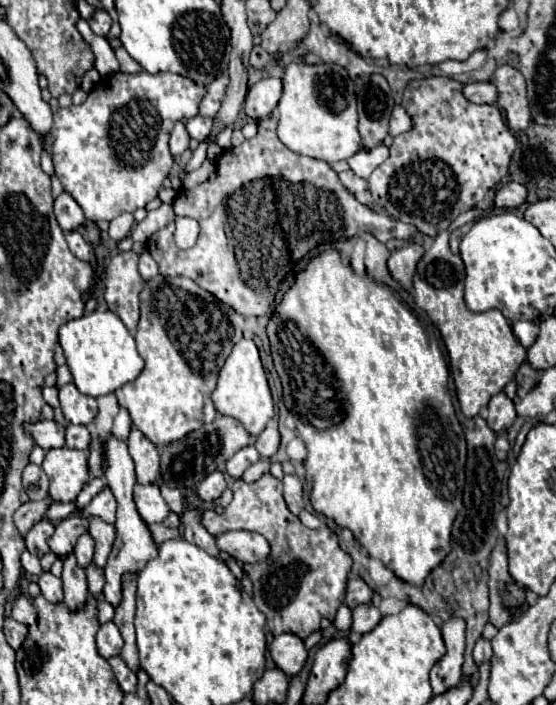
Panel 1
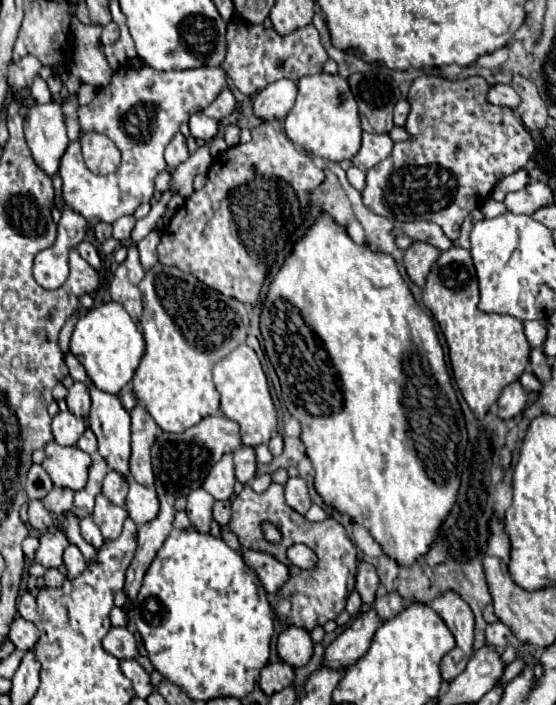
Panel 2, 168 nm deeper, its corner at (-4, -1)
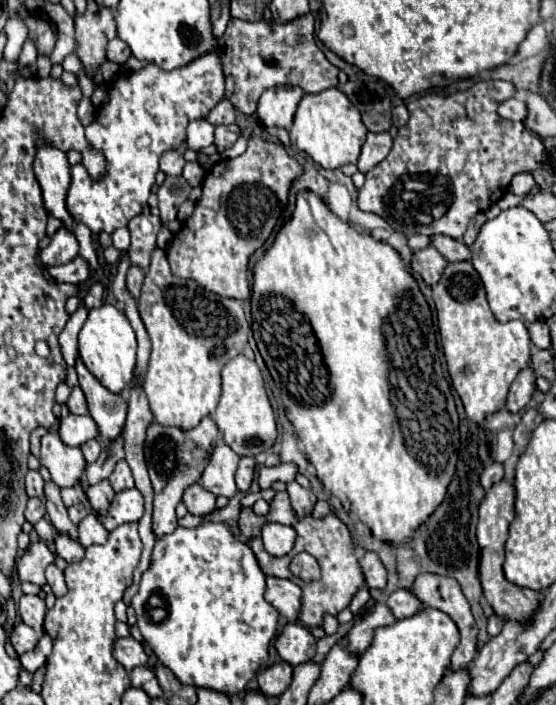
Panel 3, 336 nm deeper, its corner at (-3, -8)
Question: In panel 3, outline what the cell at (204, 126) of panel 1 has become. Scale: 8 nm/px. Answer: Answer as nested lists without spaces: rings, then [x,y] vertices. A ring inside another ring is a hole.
[[[207,119],[191,121],[187,125],[187,147],[193,151],[199,151],[203,147],[209,147],[213,143],[213,125],[207,123]]]

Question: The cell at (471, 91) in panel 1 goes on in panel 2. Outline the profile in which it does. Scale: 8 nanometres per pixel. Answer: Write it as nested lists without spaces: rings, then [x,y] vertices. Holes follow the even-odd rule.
[[[494,84],[490,90],[488,90],[488,96],[486,100],[490,104],[496,104],[496,106],[506,106],[506,108],[516,108],[520,104],[520,96],[514,92],[512,86],[508,84]]]

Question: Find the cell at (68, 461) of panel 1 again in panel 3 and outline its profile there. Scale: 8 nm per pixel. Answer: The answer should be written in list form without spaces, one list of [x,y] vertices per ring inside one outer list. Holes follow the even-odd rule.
[[[59,433],[41,437],[41,463],[49,469],[51,479],[59,487],[73,487],[85,471],[85,457],[79,447],[67,447]]]

